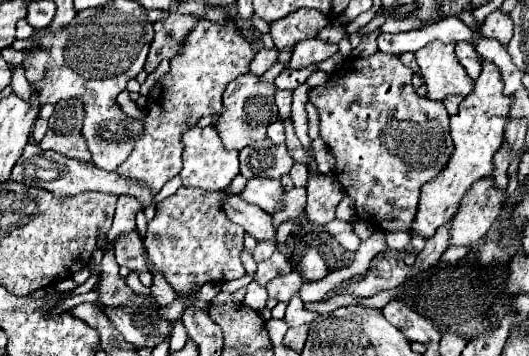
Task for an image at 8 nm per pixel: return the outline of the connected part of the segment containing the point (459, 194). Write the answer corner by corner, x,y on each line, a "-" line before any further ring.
483,60
481,76
475,80
475,90
459,104
459,112
451,118
451,136
455,142
453,156
449,158
449,164
445,166
445,172
437,176
437,180
431,180
421,188
421,200
419,200
419,212
417,220
413,222
411,234
421,234
425,238
433,236
435,230
449,222
449,218
457,212
461,206
463,196
467,190
481,178
493,174
493,154
503,144
503,134
509,124
509,112
513,106
513,96
503,94
503,76
495,62

